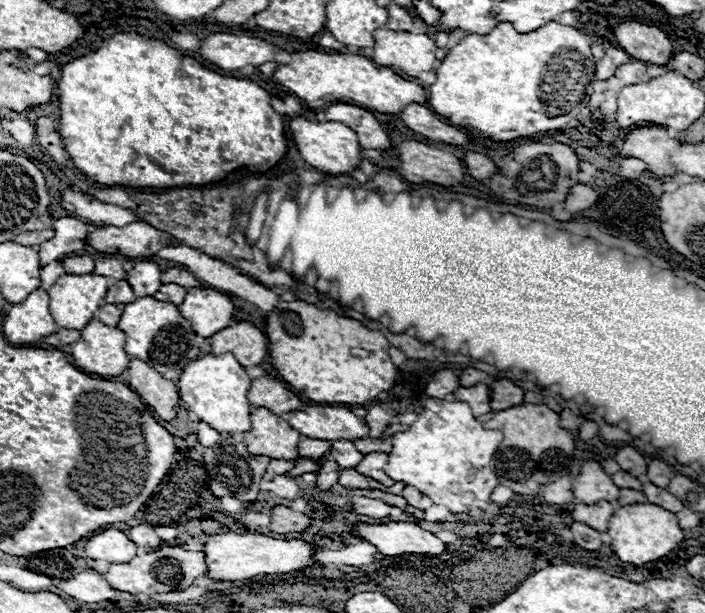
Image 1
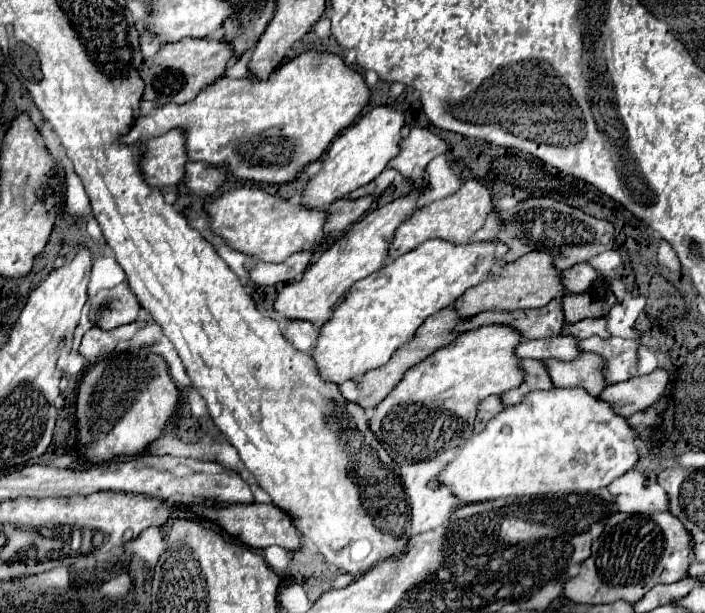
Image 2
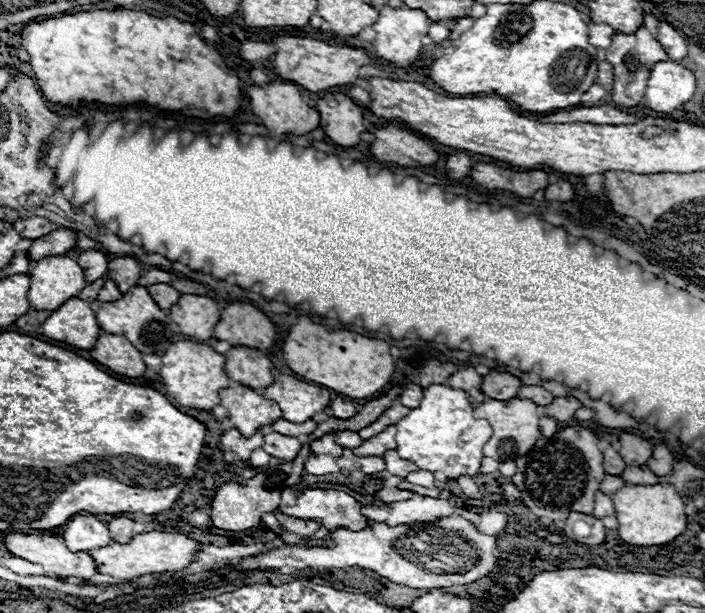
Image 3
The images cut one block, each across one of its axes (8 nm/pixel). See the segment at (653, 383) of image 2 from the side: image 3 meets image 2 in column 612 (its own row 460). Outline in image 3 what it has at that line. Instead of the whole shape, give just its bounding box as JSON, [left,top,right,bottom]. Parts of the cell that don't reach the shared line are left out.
[382,450,416,478]

